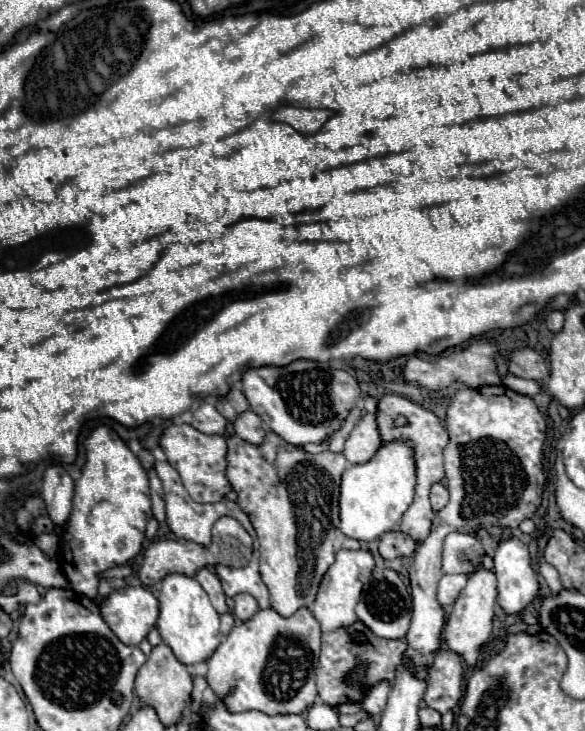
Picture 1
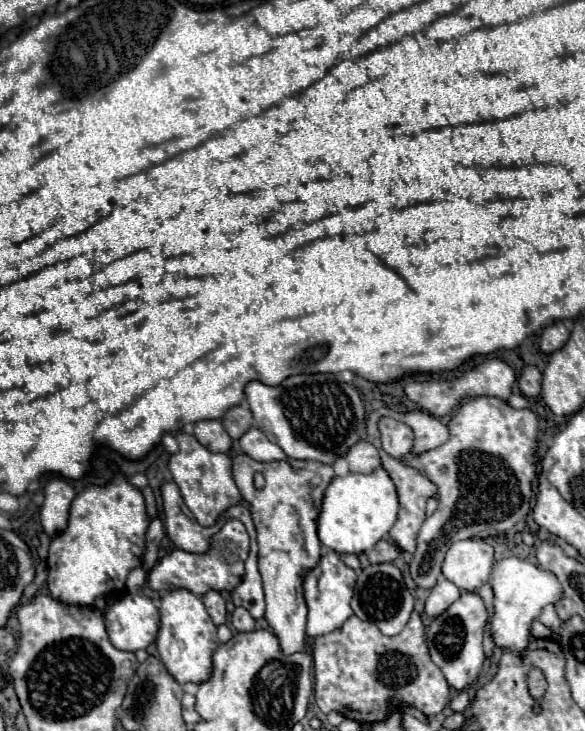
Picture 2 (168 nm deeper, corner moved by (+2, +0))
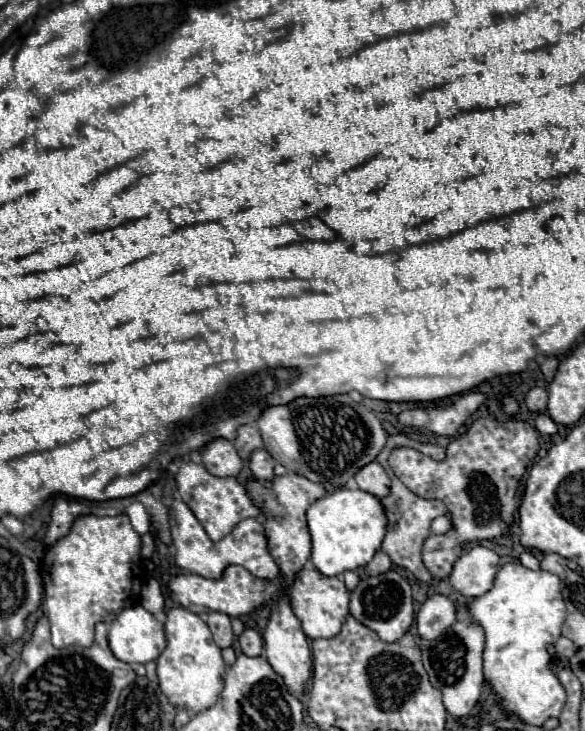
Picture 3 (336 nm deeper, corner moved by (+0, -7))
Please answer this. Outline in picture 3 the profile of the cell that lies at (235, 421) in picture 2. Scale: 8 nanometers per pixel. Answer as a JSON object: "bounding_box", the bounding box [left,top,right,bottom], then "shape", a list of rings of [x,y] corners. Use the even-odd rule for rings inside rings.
{"bounding_box":[234,424,262,460],"shape":[[[246,424],[246,426],[238,428],[238,436],[234,440],[234,448],[238,450],[242,460],[248,460],[250,452],[260,448],[260,446],[262,446],[262,438],[260,438],[260,432],[258,432],[256,424]]]}

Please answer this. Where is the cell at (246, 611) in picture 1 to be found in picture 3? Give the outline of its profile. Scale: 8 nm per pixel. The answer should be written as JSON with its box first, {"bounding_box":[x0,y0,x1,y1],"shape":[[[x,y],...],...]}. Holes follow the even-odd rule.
{"bounding_box":[240,628,264,656],"shape":[[[246,628],[242,634],[240,634],[240,646],[242,646],[242,652],[248,654],[248,656],[260,656],[264,650],[264,642],[262,642],[262,636],[252,630],[252,628]]]}

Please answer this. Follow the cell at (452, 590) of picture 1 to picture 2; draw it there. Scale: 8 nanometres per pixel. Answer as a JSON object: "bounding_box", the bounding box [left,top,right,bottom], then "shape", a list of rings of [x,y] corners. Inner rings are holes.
{"bounding_box":[424,579,460,617],"shape":[[[440,579],[432,589],[430,589],[430,595],[424,603],[424,611],[428,617],[438,617],[442,615],[454,601],[458,601],[460,597],[460,589],[450,583],[448,579]]]}

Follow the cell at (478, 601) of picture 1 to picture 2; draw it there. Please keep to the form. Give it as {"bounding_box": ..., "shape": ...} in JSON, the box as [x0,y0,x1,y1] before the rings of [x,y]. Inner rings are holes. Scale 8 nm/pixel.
{"bounding_box":[426,593,488,691],"shape":[[[462,593],[462,597],[444,611],[444,615],[436,617],[428,631],[426,631],[426,643],[430,651],[430,659],[438,669],[444,673],[448,685],[456,691],[462,691],[464,687],[472,685],[482,669],[484,663],[484,651],[482,651],[482,639],[484,639],[484,627],[488,621],[488,611],[476,593]]]}

